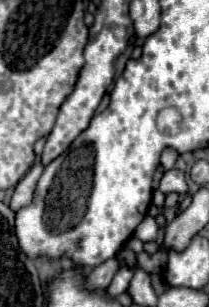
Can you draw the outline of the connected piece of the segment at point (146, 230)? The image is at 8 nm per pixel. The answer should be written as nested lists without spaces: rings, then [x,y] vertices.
[[[147,216],[145,222],[141,222],[137,226],[137,232],[135,236],[141,240],[141,242],[153,242],[157,238],[157,224],[155,224],[155,218]]]

